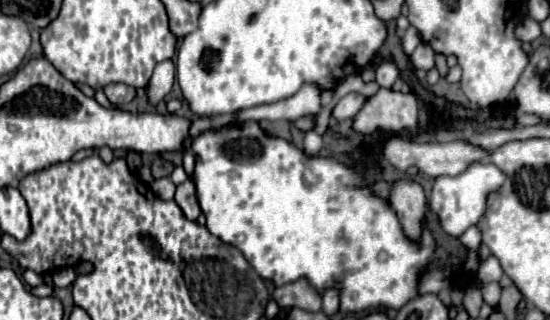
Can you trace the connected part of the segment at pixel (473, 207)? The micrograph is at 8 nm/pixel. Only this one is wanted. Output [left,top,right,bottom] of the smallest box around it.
[430,163,504,237]

